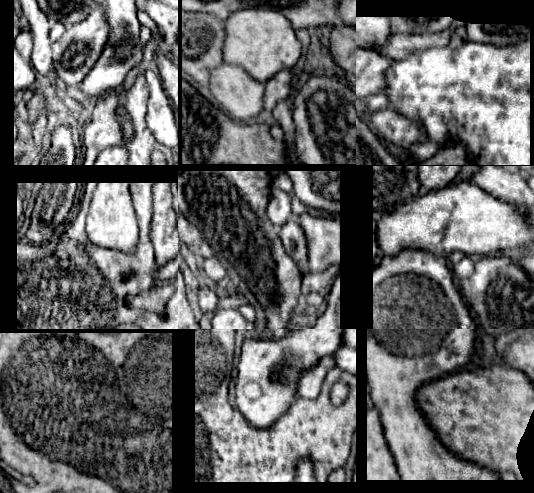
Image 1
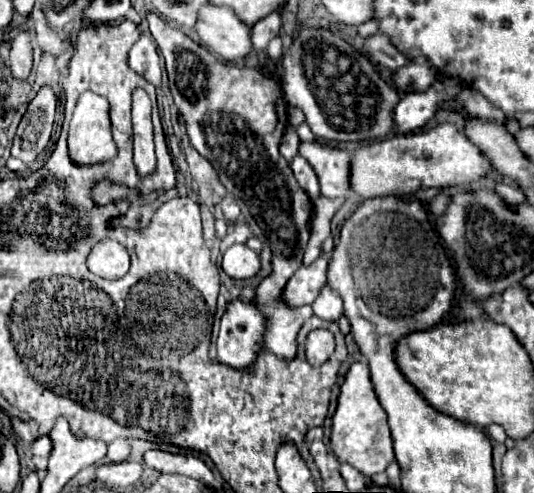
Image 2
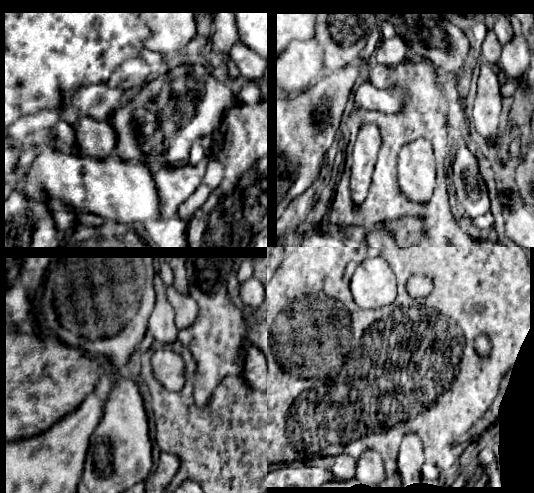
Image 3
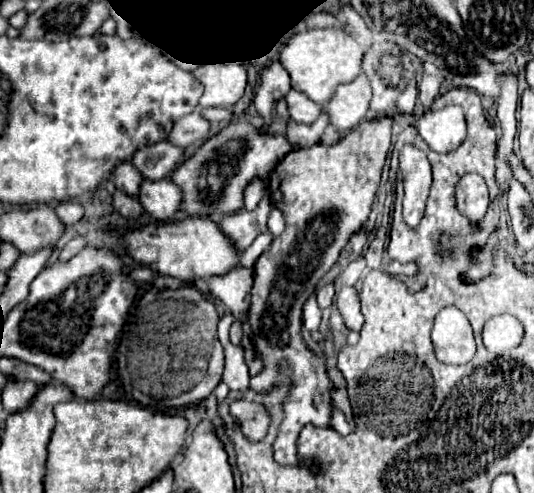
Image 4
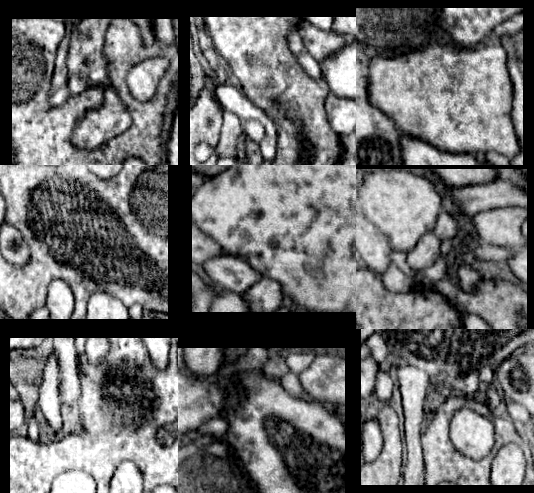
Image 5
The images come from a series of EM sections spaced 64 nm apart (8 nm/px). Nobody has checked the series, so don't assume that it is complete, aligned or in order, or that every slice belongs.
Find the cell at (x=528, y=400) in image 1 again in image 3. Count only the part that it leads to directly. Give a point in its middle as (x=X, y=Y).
(x=19, y=385)

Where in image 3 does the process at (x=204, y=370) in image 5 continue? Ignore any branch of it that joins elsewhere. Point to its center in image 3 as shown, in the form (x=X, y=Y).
(x=98, y=137)

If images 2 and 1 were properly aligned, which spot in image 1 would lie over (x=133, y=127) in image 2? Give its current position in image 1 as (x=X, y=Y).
(x=151, y=202)

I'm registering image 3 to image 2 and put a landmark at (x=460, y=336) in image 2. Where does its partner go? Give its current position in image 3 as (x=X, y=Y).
(x=25, y=352)

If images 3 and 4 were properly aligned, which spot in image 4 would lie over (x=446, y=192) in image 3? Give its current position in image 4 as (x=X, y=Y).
(x=499, y=220)

